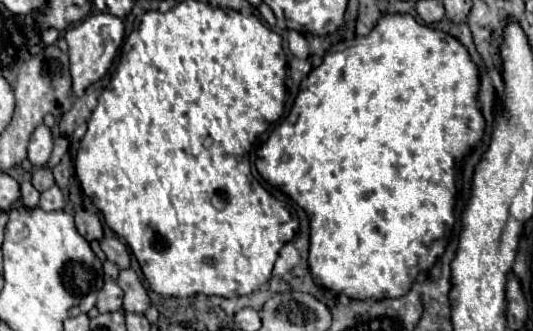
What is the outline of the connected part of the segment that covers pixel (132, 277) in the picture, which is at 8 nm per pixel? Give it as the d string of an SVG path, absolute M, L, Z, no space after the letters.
M131 268L121 270L117 284L125 292L123 310L125 312L133 312L133 314L145 314L147 308L151 306L151 302L149 302L149 296L147 296L145 286L139 282L137 274Z

